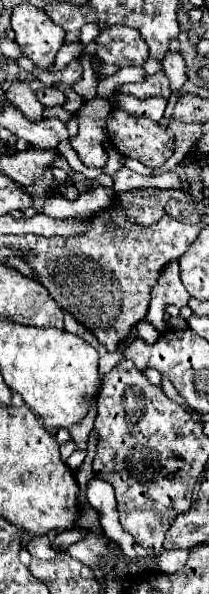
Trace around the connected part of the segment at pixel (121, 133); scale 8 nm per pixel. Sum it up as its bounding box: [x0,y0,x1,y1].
[106,108,174,168]

